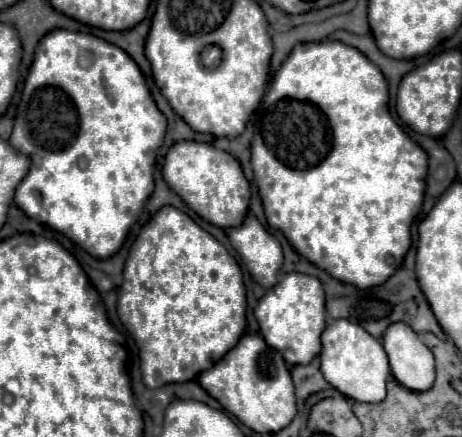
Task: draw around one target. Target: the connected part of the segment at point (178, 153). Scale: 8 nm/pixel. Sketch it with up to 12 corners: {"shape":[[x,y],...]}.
{"shape":[[197,141],[175,143],[163,179],[221,229],[247,215],[239,161]]}

